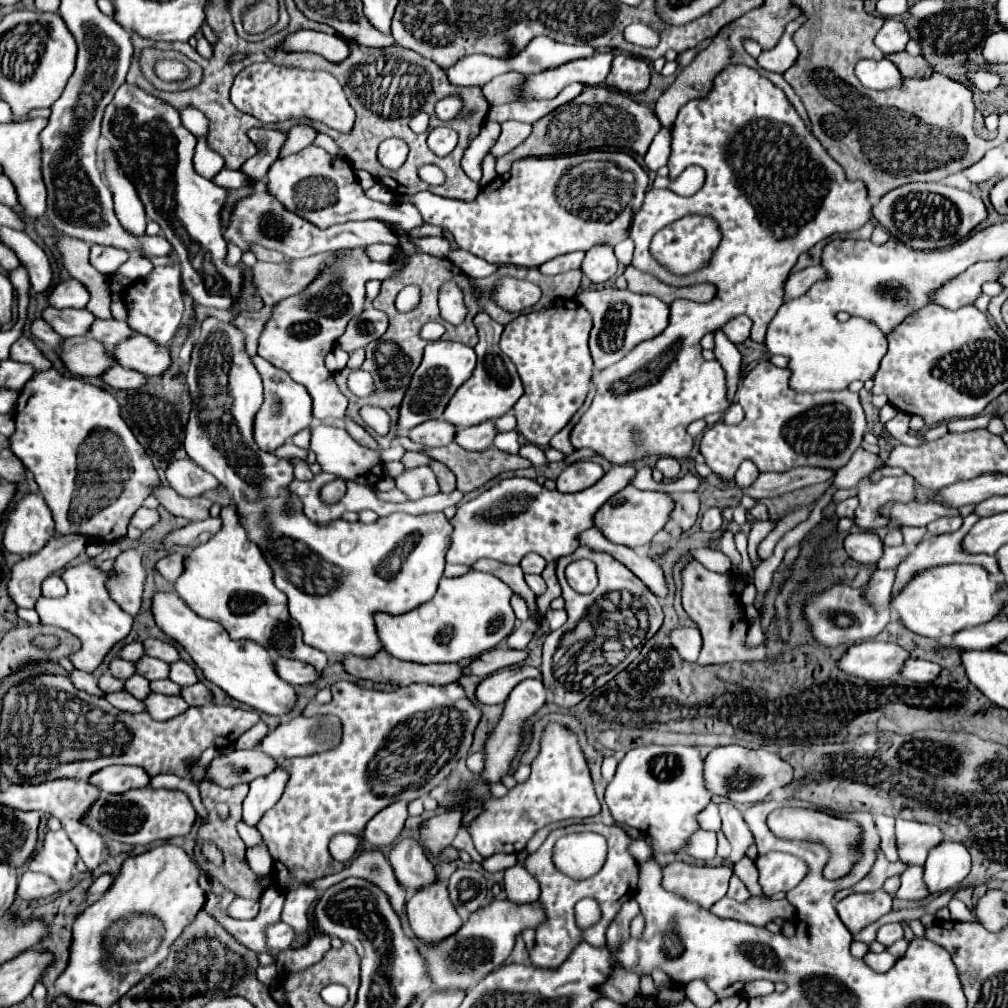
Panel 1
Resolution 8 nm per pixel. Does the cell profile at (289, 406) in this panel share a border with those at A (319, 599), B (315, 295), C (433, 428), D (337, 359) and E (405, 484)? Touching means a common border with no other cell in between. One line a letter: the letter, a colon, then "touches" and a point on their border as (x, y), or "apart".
A: touches (260, 409)
B: touches (292, 380)
C: apart
D: apart
E: apart

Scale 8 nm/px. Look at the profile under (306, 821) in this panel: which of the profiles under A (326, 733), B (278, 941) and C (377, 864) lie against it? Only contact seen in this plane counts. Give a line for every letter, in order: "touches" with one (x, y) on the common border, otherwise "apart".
A: touches (325, 750)
B: touches (291, 929)
C: touches (322, 877)

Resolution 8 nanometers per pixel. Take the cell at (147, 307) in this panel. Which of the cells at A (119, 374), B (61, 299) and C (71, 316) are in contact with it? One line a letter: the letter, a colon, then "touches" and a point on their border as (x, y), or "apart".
A: apart
B: apart
C: apart

